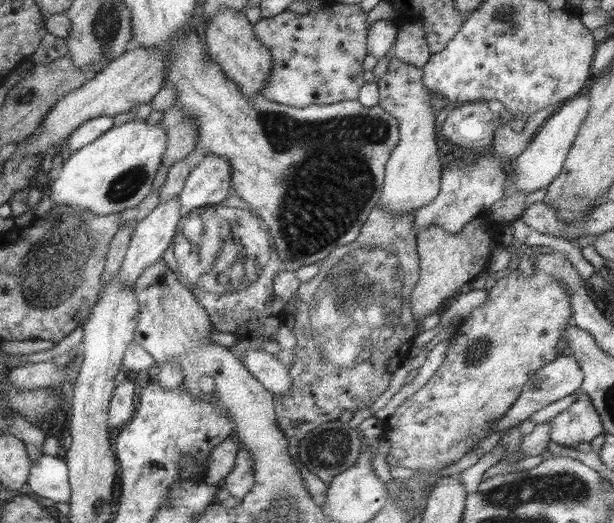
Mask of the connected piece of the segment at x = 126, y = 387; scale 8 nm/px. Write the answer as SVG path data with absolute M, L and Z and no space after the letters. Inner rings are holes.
M129 378L115 386L108 405L108 418L106 424L109 428L125 425L132 420L135 410L135 396L133 396L134 383Z

